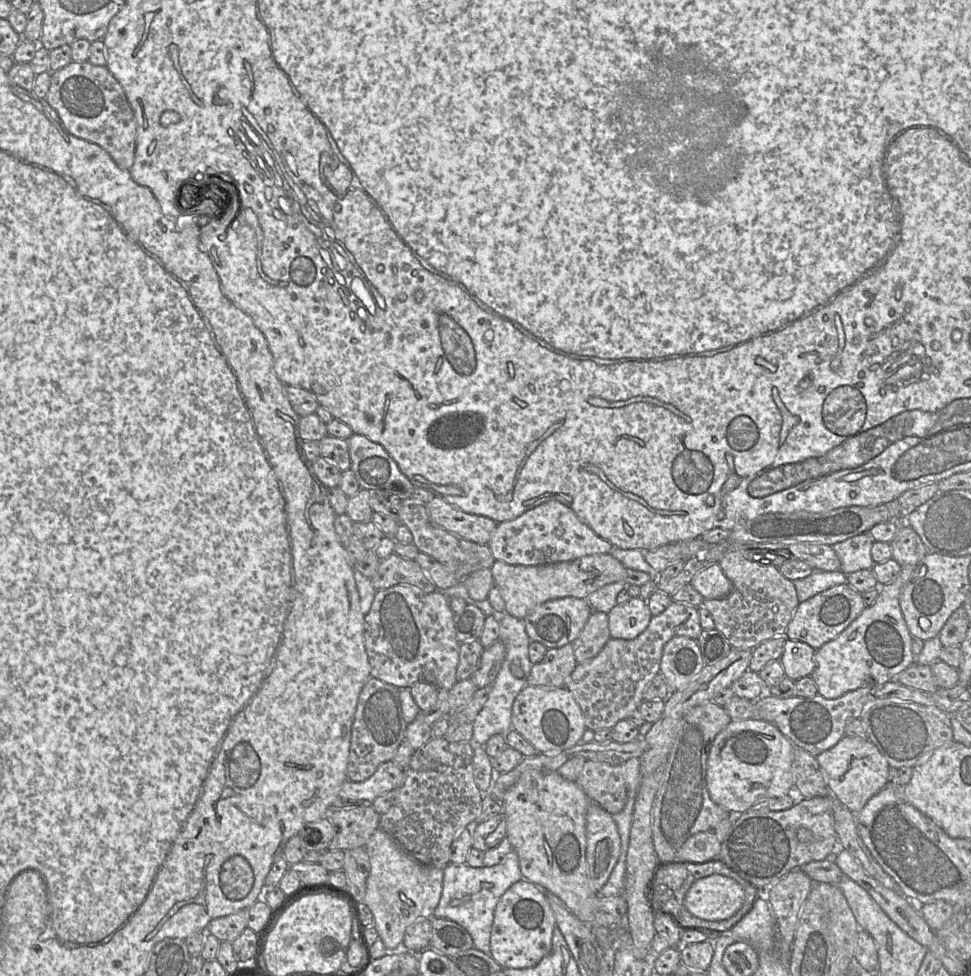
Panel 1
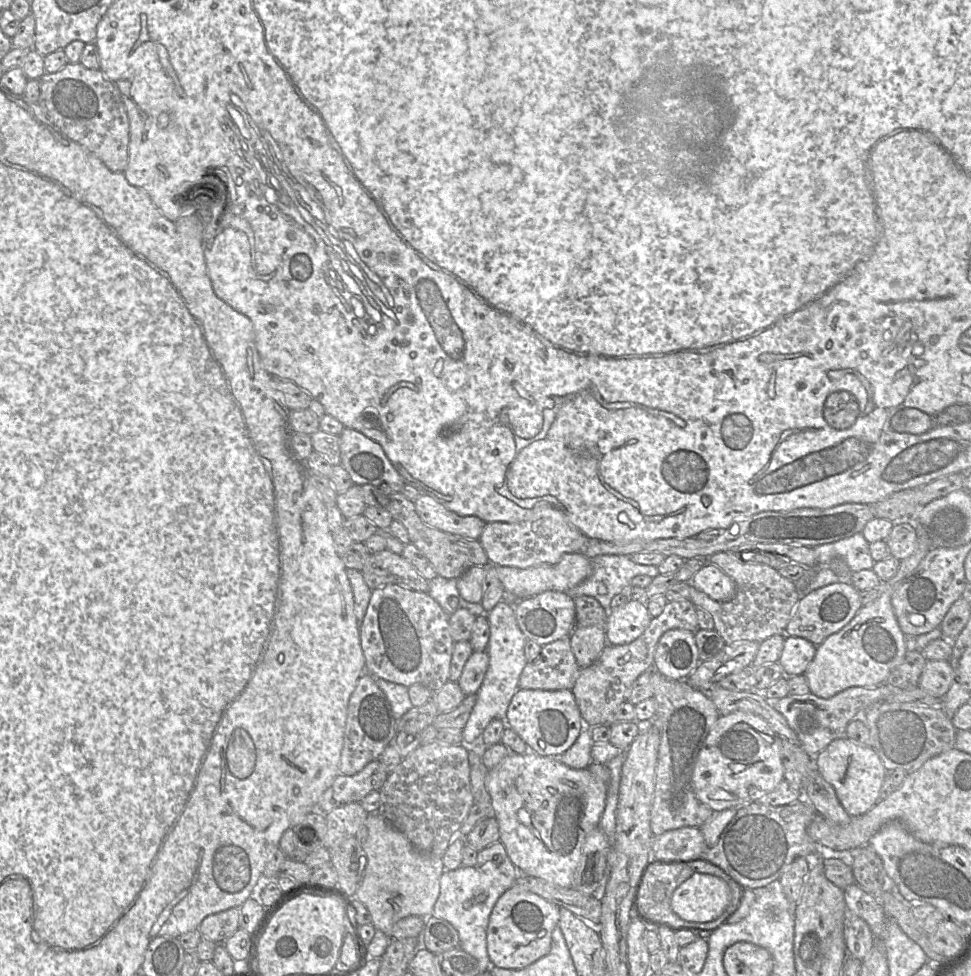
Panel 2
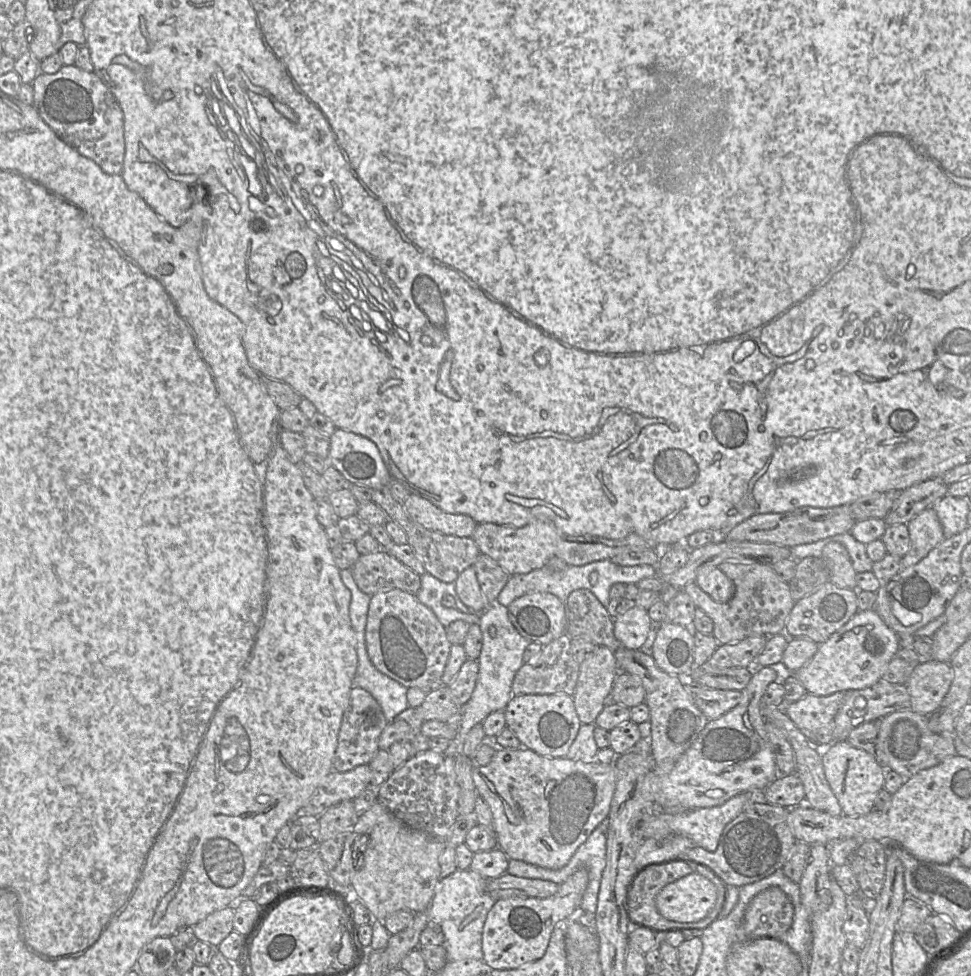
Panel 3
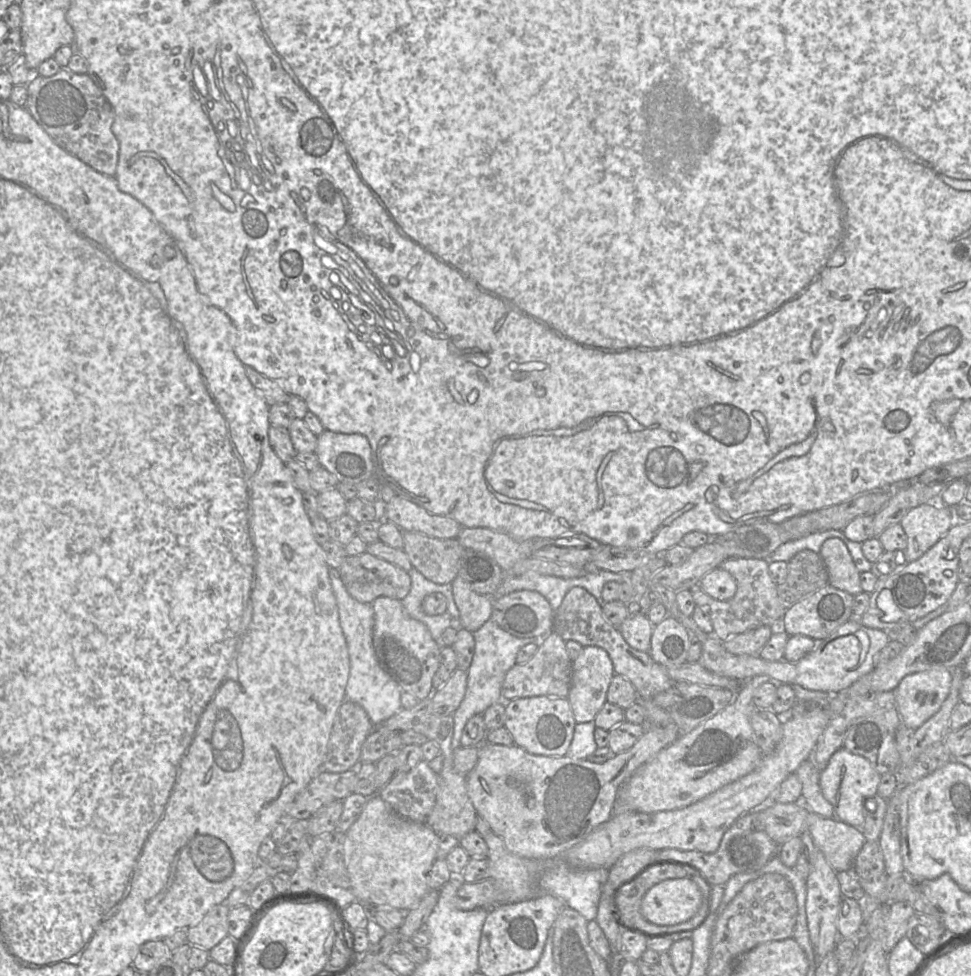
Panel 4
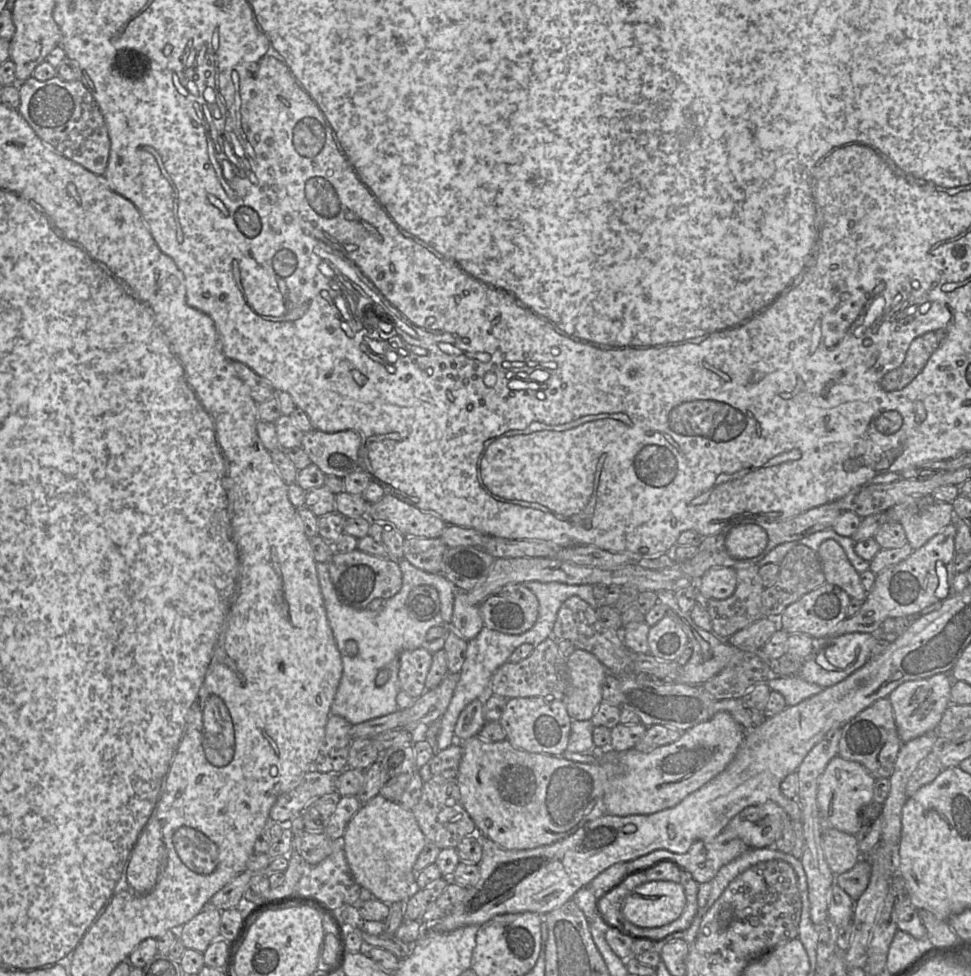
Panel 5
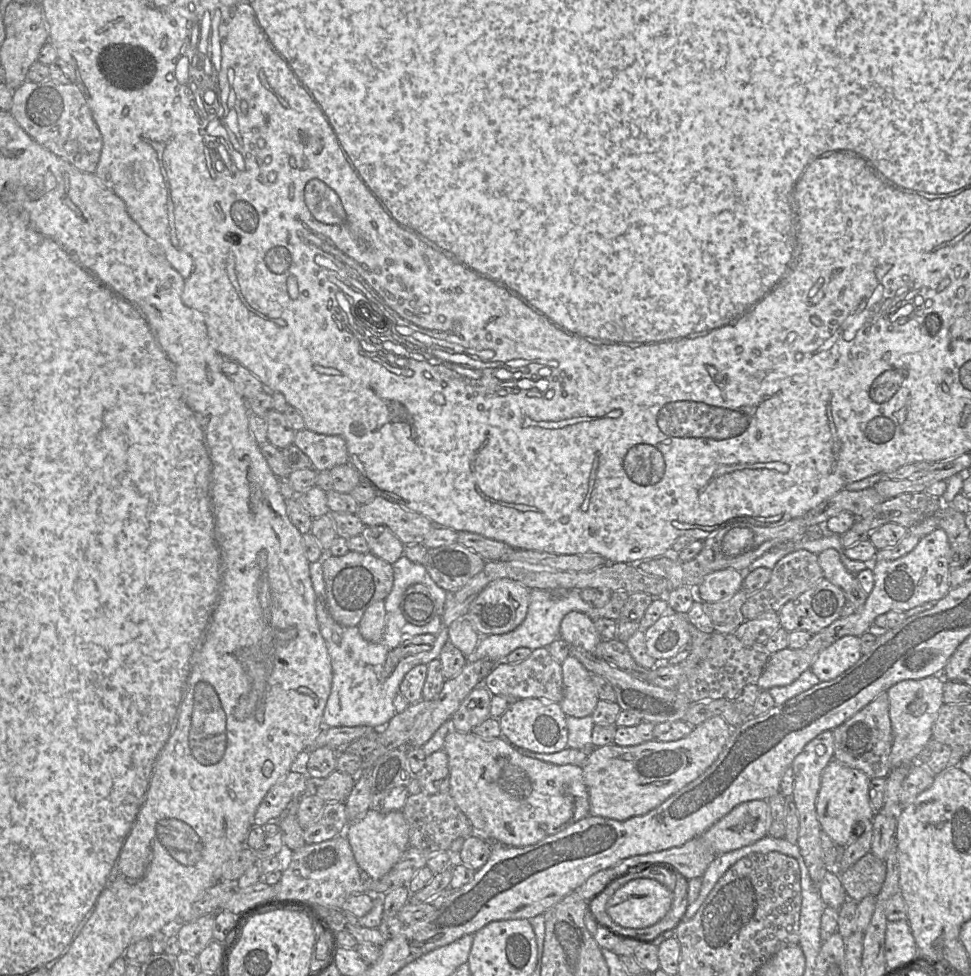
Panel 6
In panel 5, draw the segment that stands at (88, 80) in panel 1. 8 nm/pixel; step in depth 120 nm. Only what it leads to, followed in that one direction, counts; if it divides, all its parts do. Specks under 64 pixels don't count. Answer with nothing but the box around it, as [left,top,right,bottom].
[17,76,110,176]

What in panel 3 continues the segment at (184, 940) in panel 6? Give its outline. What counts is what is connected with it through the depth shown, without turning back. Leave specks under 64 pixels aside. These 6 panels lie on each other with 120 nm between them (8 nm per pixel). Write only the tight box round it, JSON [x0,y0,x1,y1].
[193,905,234,948]

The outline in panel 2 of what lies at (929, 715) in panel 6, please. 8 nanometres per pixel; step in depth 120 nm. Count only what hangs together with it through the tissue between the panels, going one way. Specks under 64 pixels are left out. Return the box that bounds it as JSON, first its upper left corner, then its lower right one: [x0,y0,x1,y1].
[918,660,953,699]

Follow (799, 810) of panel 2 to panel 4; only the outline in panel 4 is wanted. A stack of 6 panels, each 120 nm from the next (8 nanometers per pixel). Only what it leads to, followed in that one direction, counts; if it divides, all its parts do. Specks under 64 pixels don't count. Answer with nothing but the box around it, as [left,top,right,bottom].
[657,811,779,886]

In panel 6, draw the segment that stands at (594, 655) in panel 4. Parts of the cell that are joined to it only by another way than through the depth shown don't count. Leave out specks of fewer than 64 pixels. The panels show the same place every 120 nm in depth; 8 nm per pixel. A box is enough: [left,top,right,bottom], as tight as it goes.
[559,656,598,718]

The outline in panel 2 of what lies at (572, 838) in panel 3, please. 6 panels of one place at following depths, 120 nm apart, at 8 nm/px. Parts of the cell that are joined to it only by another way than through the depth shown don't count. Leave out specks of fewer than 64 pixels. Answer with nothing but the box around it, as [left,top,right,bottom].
[485,751,608,888]

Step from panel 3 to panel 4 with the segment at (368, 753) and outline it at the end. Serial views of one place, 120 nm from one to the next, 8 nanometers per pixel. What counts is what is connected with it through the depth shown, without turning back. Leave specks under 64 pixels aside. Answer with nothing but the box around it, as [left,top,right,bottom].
[323,699,374,773]

